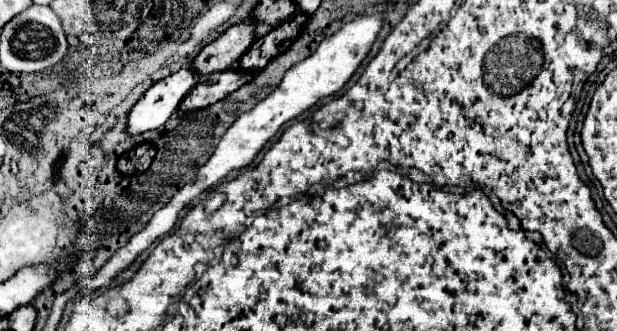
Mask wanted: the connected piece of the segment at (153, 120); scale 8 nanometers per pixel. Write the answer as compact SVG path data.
M183 68L175 74L159 80L157 84L153 84L145 92L145 102L139 100L133 106L133 110L129 112L127 132L131 136L137 136L141 132L163 126L171 118L171 114L177 110L179 102L199 82L201 82L201 74L197 74L193 68Z

